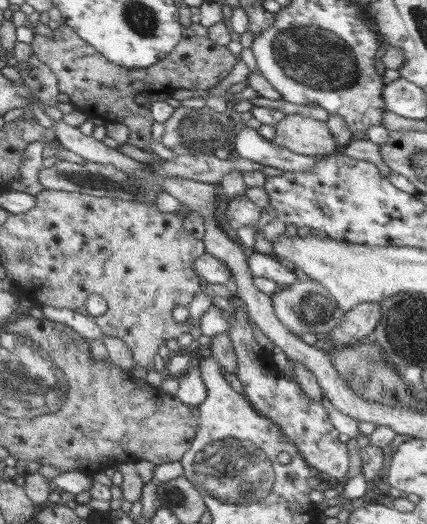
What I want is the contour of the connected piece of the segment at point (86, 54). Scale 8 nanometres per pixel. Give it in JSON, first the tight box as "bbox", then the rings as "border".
{"bbox":[30,23,238,151],"border":[[[64,23],[53,30],[53,36],[35,33],[30,43],[33,55],[37,56],[55,74],[60,92],[67,93],[70,102],[85,116],[97,123],[120,123],[130,129],[126,144],[151,151],[148,146],[153,122],[147,122],[147,112],[135,108],[135,98],[143,91],[173,92],[183,90],[213,89],[226,78],[238,60],[226,47],[216,46],[208,40],[208,30],[201,24],[183,28],[175,49],[162,60],[145,69],[129,69],[112,64],[90,44],[84,42]]]}

